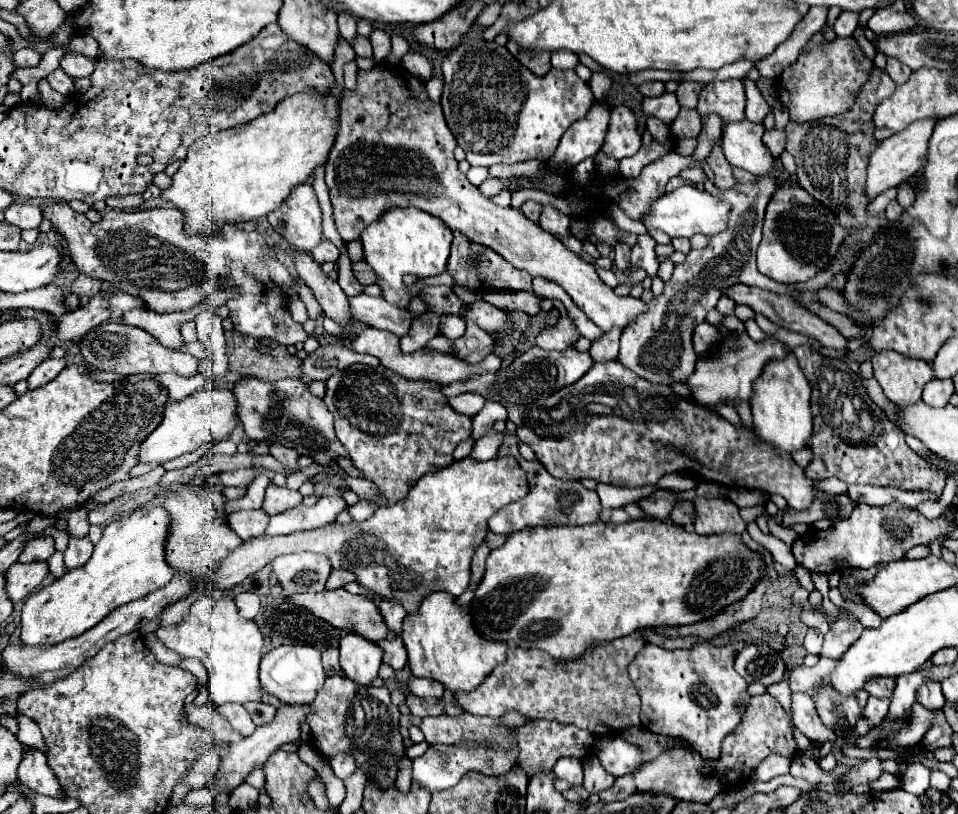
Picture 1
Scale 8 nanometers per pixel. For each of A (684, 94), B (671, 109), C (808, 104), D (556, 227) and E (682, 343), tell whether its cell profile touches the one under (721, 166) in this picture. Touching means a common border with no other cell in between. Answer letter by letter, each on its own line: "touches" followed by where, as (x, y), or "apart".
A: apart
B: apart
C: apart
D: apart
E: touches (723, 188)

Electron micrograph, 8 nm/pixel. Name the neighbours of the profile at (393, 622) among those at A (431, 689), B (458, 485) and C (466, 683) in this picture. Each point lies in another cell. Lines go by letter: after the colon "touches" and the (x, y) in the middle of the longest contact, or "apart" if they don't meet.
A: apart
B: touches (396, 602)
C: touches (402, 625)

